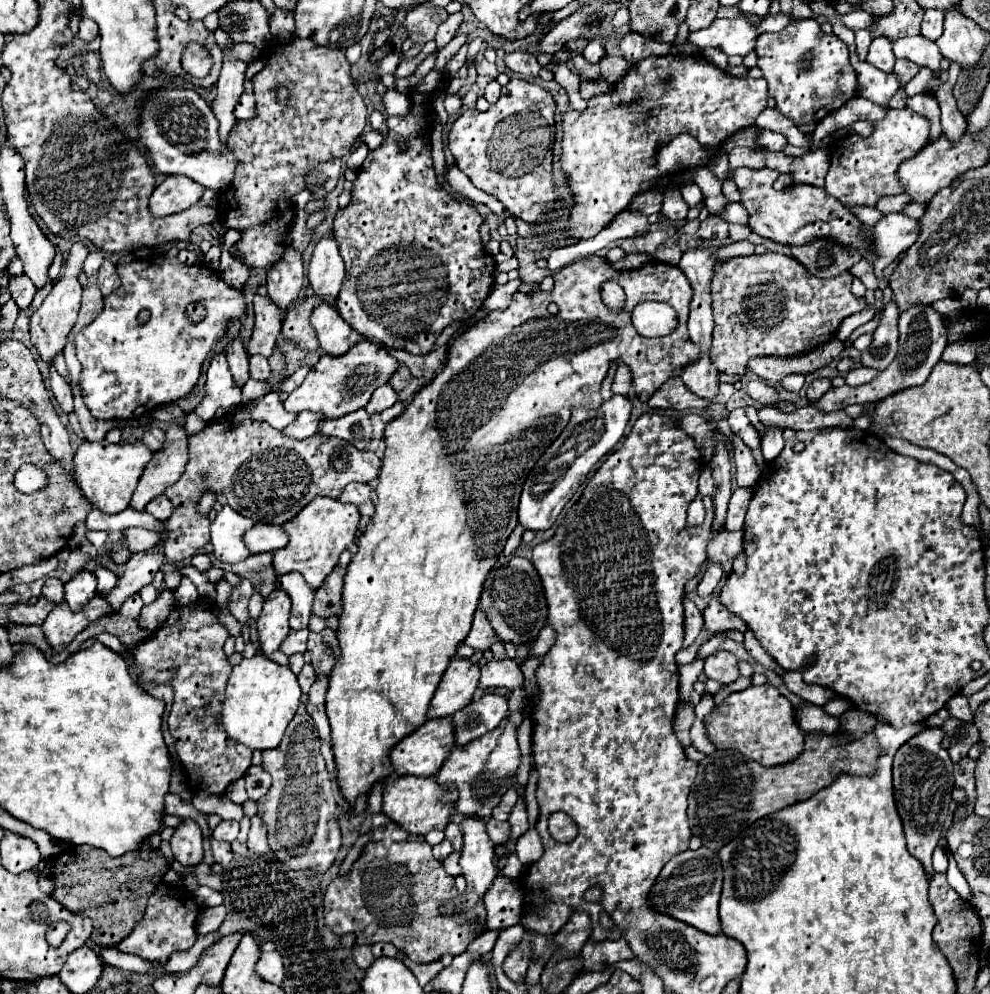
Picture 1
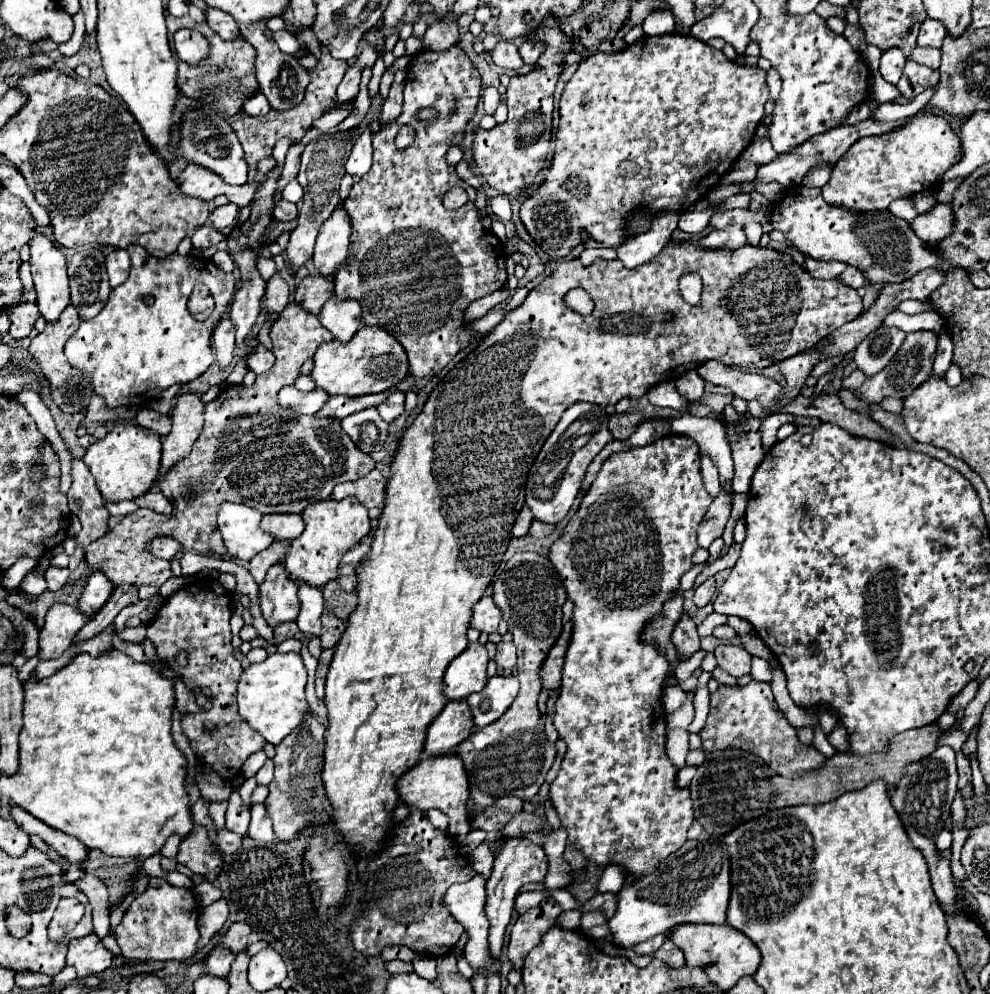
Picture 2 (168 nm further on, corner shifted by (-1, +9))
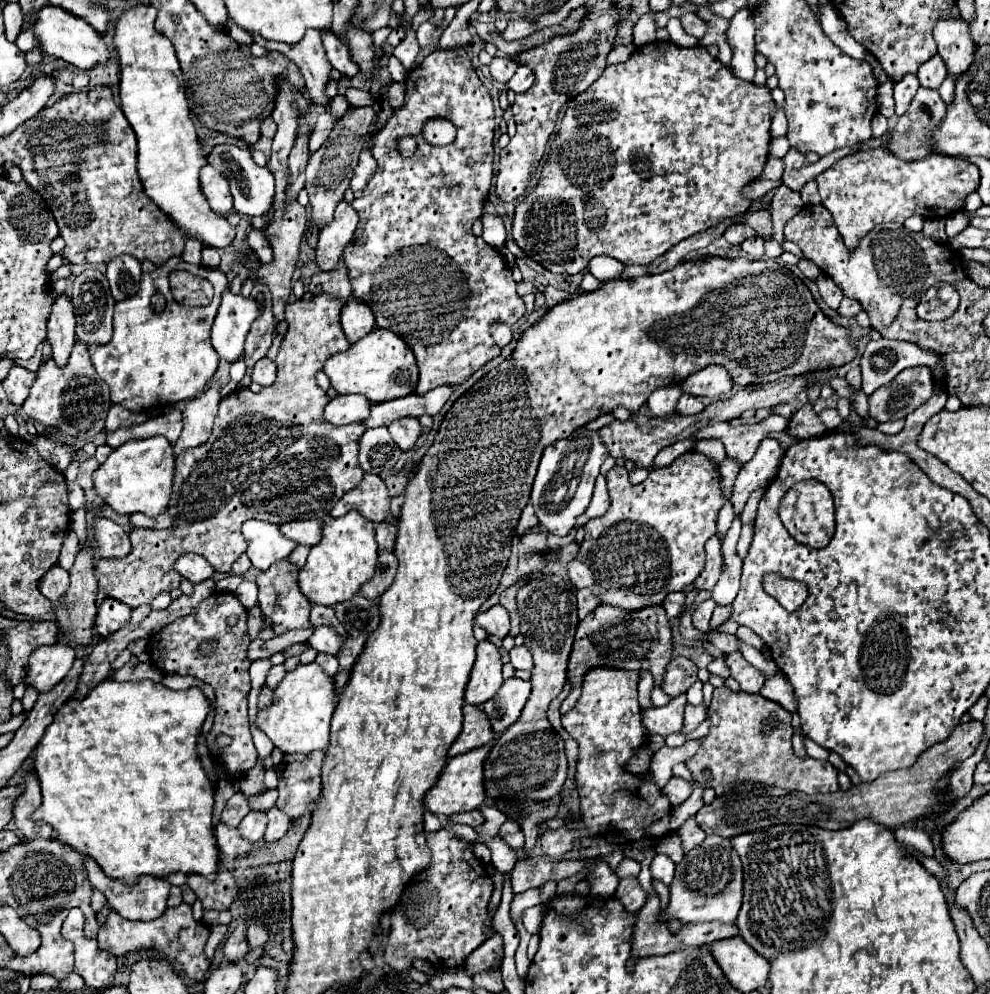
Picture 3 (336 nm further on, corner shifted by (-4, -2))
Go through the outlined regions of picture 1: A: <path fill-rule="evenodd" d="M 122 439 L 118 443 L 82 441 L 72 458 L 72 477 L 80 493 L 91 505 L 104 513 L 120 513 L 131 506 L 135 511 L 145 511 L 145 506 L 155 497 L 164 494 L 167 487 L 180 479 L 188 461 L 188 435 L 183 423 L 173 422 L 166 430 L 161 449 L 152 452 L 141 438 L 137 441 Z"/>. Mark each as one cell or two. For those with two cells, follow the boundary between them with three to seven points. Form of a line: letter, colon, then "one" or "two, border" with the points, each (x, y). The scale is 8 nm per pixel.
A: two, border (153, 452), (136, 482), (129, 499), (130, 505)

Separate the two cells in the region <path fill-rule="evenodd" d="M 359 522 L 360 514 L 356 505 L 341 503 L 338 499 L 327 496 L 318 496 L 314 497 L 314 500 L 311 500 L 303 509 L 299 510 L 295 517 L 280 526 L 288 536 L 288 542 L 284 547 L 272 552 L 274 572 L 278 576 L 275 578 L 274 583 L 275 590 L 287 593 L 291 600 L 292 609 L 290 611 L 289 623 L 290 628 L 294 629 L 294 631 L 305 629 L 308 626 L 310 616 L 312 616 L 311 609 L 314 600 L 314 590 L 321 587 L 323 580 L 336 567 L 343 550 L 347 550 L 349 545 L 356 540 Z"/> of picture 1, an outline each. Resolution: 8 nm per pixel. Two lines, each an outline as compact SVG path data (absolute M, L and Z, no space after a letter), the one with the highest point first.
M327 496L314 497L292 519L280 527L288 536L287 545L272 552L274 572L279 575L296 571L301 574L311 590L321 587L323 580L333 571L343 550L357 538L360 514L356 505L341 503Z
M293 571L279 575L274 580L275 590L287 593L292 604L290 611L290 628L297 631L305 629L310 621L314 600L314 590L307 585L300 573Z

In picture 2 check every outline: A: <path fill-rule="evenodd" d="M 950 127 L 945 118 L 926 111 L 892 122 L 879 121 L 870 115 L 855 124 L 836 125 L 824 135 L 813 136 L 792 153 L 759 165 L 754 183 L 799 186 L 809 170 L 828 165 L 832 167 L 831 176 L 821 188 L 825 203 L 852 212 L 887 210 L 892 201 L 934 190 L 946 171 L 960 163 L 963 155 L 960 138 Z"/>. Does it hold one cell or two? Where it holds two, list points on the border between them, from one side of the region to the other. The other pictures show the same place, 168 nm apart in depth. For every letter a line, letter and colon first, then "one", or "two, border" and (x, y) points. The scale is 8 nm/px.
A: two, border (906, 120), (898, 128), (886, 134), (869, 135), (858, 139), (832, 167)

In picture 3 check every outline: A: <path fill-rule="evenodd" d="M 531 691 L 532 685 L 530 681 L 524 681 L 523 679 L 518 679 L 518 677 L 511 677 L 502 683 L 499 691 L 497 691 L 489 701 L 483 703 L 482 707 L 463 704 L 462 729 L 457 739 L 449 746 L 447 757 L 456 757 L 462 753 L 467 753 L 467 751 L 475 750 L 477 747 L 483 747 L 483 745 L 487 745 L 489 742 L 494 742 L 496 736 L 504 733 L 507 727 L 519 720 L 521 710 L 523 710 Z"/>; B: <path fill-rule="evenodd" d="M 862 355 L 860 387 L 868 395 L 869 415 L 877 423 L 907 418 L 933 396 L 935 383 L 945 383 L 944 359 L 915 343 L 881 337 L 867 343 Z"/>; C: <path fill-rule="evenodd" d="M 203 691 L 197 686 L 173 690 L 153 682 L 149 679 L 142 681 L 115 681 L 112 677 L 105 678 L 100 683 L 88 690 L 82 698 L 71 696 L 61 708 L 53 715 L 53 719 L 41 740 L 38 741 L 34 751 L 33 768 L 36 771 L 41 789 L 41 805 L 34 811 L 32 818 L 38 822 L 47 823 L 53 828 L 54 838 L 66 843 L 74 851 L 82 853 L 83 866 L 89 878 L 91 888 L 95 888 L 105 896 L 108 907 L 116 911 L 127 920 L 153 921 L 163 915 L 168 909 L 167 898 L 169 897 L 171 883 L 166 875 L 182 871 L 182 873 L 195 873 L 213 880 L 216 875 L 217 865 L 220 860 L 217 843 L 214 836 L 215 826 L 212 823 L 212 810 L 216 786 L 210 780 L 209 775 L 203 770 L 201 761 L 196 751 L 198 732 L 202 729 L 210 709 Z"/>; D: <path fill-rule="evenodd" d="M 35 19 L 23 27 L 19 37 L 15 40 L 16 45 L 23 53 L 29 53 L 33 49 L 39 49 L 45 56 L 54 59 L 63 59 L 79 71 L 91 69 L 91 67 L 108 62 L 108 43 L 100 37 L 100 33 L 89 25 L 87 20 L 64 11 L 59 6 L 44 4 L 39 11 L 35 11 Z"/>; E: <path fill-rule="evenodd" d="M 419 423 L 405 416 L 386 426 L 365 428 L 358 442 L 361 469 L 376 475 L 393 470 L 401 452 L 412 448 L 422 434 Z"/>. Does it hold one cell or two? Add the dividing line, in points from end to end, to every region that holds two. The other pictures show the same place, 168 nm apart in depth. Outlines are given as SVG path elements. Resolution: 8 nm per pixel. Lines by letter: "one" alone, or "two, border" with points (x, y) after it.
A: two, border (481, 707), (489, 722), (495, 736)
B: two, border (935, 382), (926, 365), (908, 366), (868, 396)
C: two, border (83, 856), (90, 856), (109, 877), (119, 878), (129, 884), (143, 874), (165, 878)
D: one
E: two, border (386, 425), (392, 440), (402, 450)

